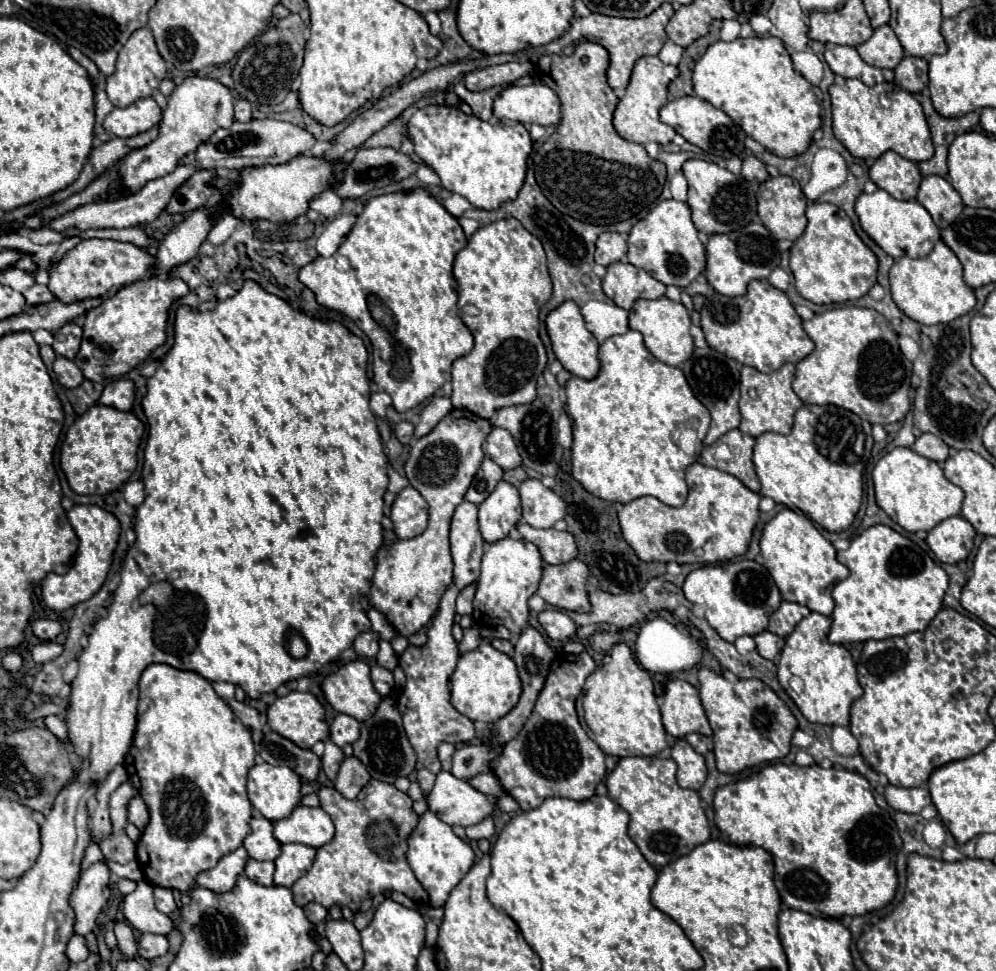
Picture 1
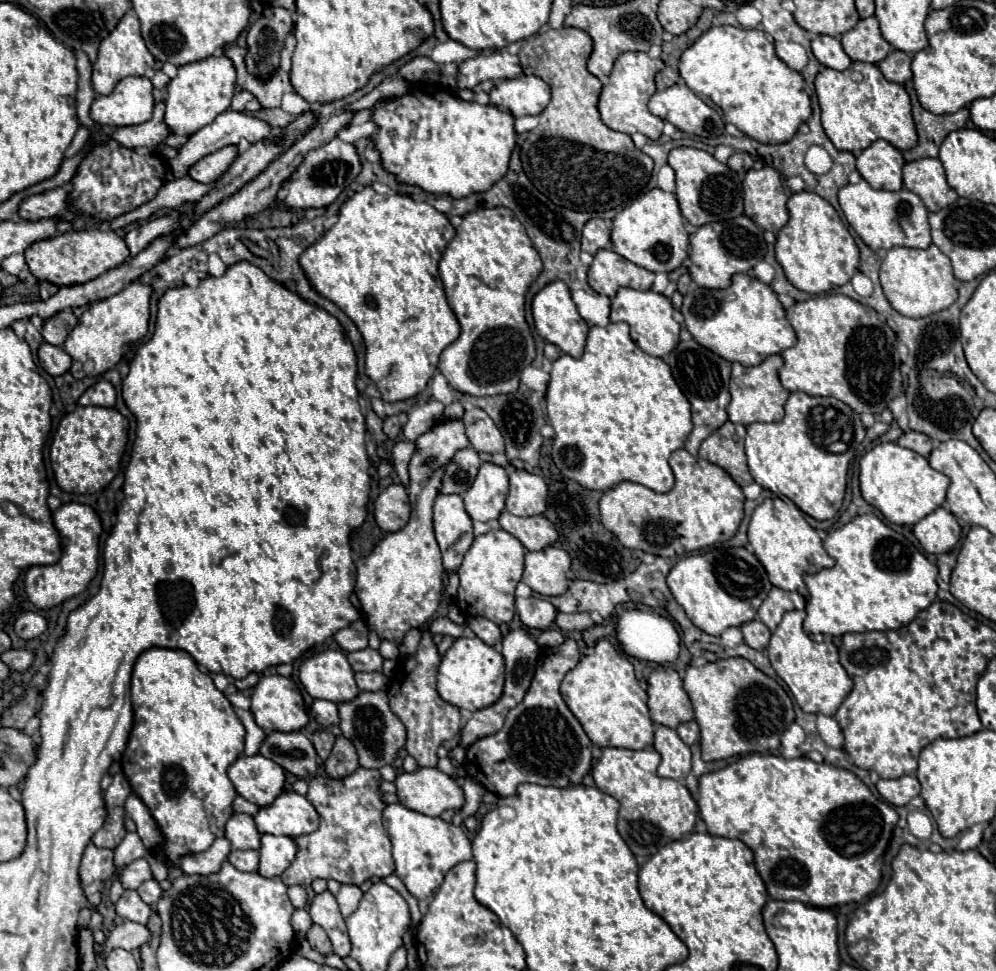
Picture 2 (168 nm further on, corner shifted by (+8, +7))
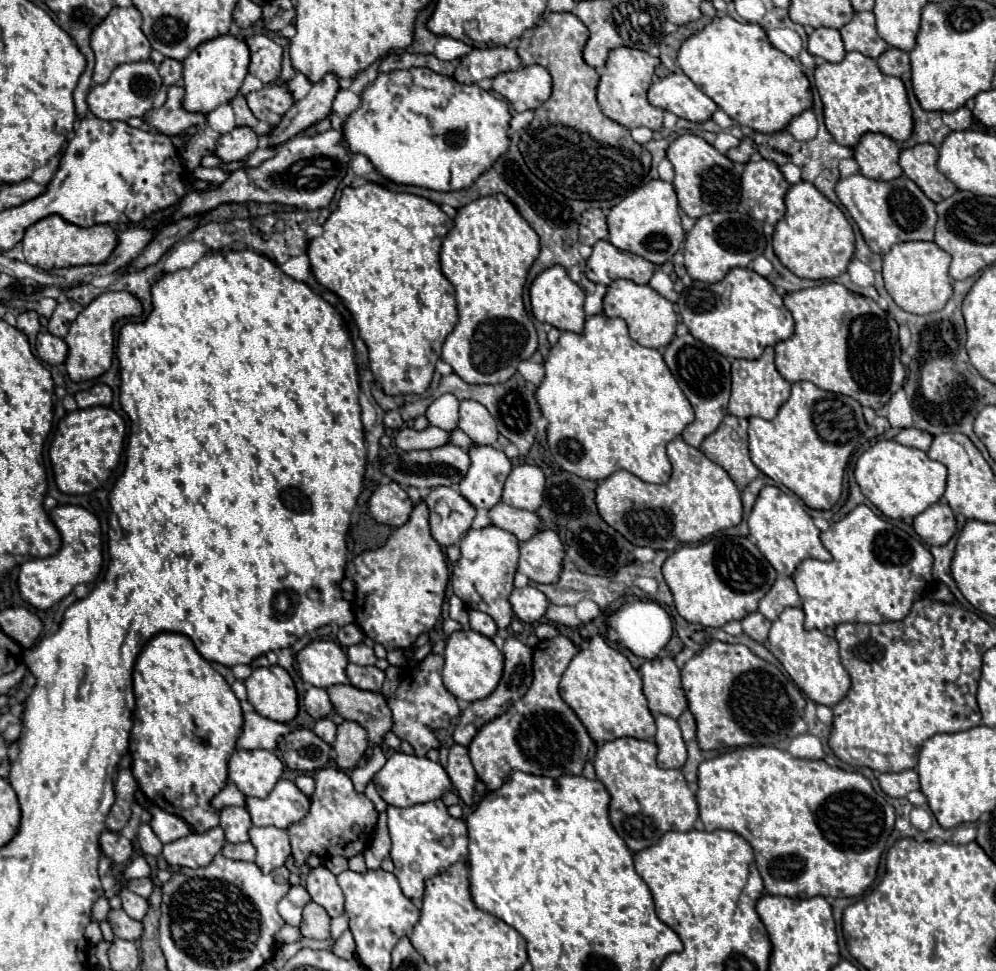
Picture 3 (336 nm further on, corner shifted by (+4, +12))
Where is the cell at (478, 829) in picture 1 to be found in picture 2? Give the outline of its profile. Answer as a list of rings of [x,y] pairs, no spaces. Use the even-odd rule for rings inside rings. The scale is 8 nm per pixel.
[[[466,777],[466,779],[462,781],[462,789],[464,789],[464,793],[466,793],[466,805],[454,815],[454,819],[452,819],[454,825],[462,825],[466,817],[476,815],[480,803],[482,803],[482,795],[486,793],[486,789],[484,789],[478,781],[474,781],[472,777]]]

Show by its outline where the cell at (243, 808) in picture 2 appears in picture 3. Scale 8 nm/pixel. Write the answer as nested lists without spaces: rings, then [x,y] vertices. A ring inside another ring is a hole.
[[[228,780],[226,786],[212,798],[212,808],[222,810],[226,806],[244,806],[244,794]]]

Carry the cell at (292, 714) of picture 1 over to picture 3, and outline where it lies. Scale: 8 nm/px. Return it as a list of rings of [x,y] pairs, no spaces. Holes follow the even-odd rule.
[[[280,666],[254,668],[244,680],[248,702],[254,710],[274,722],[290,722],[298,712],[298,694],[290,674]]]

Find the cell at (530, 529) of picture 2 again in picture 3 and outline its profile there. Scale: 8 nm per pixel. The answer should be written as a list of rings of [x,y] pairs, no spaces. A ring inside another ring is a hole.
[[[498,502],[496,506],[492,506],[488,510],[488,518],[494,526],[508,530],[518,540],[532,538],[532,534],[536,534],[536,530],[540,528],[540,518],[534,512],[514,508],[504,502]]]

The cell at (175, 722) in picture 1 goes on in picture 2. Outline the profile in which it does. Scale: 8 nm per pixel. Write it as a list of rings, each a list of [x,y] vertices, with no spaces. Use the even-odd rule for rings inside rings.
[[[152,647],[138,657],[132,671],[132,709],[134,727],[122,755],[122,771],[134,793],[150,807],[150,813],[164,835],[164,843],[156,849],[156,855],[162,857],[168,869],[174,869],[184,855],[202,853],[214,839],[224,837],[224,825],[234,815],[232,803],[236,799],[236,789],[228,779],[228,767],[244,751],[246,731],[230,701],[214,687],[212,677],[202,671],[186,651]]]

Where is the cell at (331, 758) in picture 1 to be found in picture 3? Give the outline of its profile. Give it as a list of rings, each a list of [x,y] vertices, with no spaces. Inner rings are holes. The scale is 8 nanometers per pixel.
[[[322,718],[316,722],[314,726],[314,734],[320,736],[322,740],[326,740],[328,744],[334,744],[334,738],[336,738],[336,724],[328,718]]]

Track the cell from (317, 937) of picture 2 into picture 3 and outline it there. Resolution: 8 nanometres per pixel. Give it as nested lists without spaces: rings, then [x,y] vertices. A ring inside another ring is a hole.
[[[308,902],[304,906],[300,932],[302,932],[302,936],[314,938],[314,940],[328,940],[330,938],[330,916],[326,914],[326,910],[320,904]]]

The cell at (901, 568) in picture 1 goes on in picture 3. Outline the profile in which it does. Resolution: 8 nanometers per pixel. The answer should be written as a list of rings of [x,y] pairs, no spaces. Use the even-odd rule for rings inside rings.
[[[860,504],[850,514],[846,514],[842,520],[832,524],[826,532],[820,534],[822,544],[826,544],[826,550],[832,554],[830,562],[820,560],[802,560],[800,566],[794,570],[792,580],[796,584],[796,590],[804,602],[804,628],[806,630],[824,630],[828,626],[838,626],[842,622],[864,622],[864,624],[882,624],[882,622],[894,622],[902,620],[912,604],[920,598],[924,598],[934,584],[932,578],[932,554],[910,534],[904,530],[892,526],[890,522],[876,516],[868,506]]]

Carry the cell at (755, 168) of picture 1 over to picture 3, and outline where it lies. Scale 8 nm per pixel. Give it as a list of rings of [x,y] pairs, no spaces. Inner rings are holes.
[[[742,138],[736,148],[730,148],[730,150],[726,152],[726,156],[732,158],[732,162],[746,164],[754,152],[756,152],[756,144],[754,144],[750,138]]]

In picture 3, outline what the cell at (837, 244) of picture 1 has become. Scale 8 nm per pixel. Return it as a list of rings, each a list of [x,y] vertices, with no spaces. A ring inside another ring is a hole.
[[[804,180],[788,188],[784,202],[786,214],[772,234],[772,248],[778,260],[790,272],[808,280],[832,280],[844,274],[854,256],[854,232],[842,210]]]

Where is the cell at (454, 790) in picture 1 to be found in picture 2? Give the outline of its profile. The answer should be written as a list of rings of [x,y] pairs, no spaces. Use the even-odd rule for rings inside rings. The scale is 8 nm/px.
[[[420,767],[414,773],[396,777],[400,803],[424,815],[442,815],[448,809],[462,809],[466,799],[456,779],[438,771],[437,767]]]

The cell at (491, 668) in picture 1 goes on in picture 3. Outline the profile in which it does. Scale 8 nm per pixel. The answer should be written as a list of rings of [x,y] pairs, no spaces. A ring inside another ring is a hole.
[[[458,630],[448,636],[446,652],[444,652],[442,680],[444,680],[444,686],[456,698],[462,698],[466,702],[476,702],[480,698],[486,698],[488,694],[492,694],[496,684],[500,682],[502,668],[504,668],[504,656],[490,638],[474,630]]]

